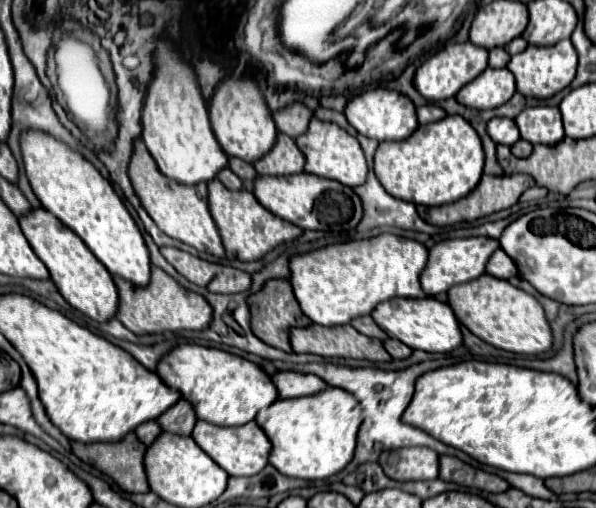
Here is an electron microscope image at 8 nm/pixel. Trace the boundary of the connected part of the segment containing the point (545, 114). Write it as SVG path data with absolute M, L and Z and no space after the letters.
M534 106L518 114L520 136L530 144L558 144L564 138L560 110L556 106Z

